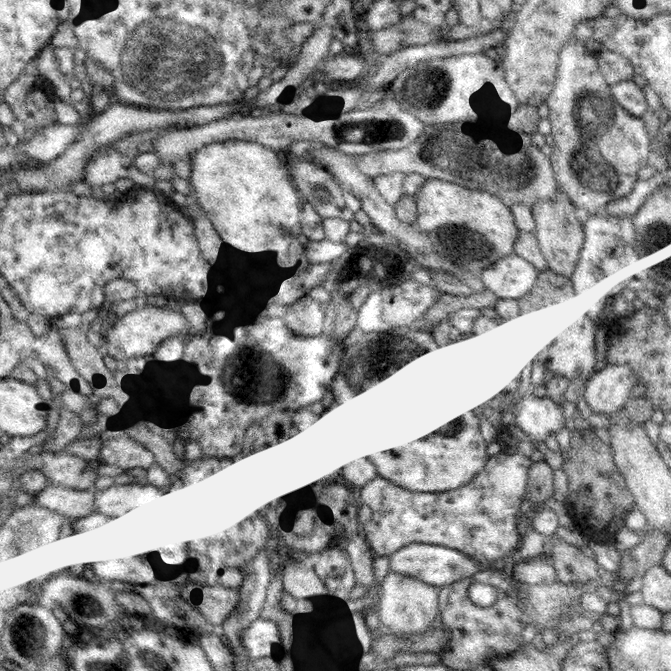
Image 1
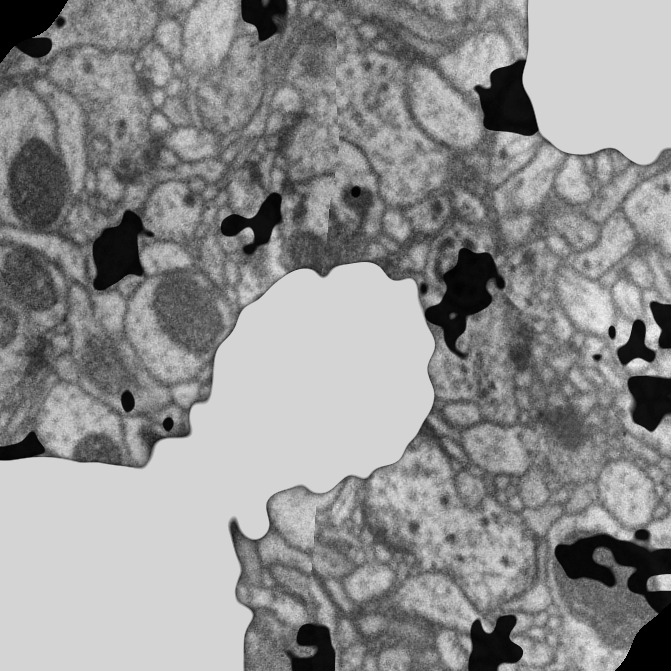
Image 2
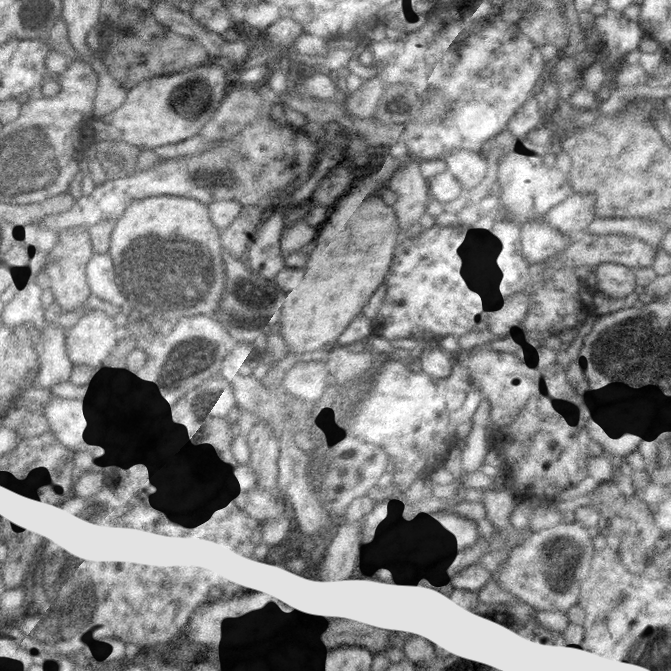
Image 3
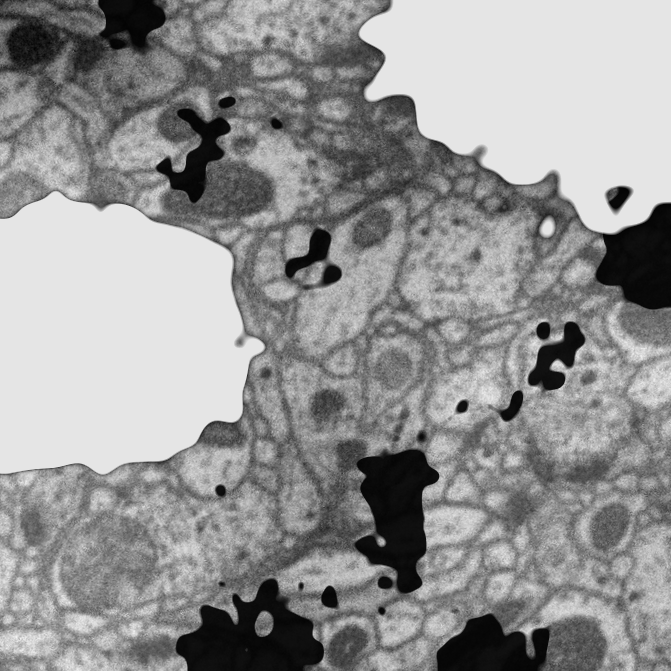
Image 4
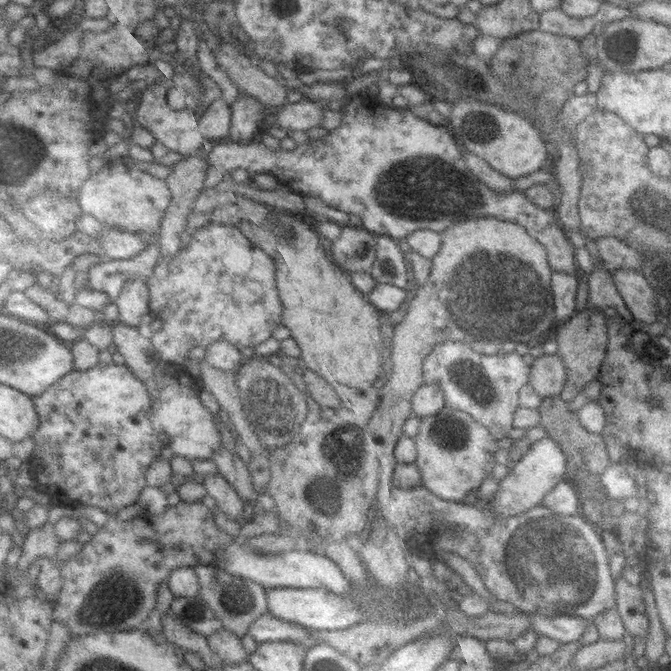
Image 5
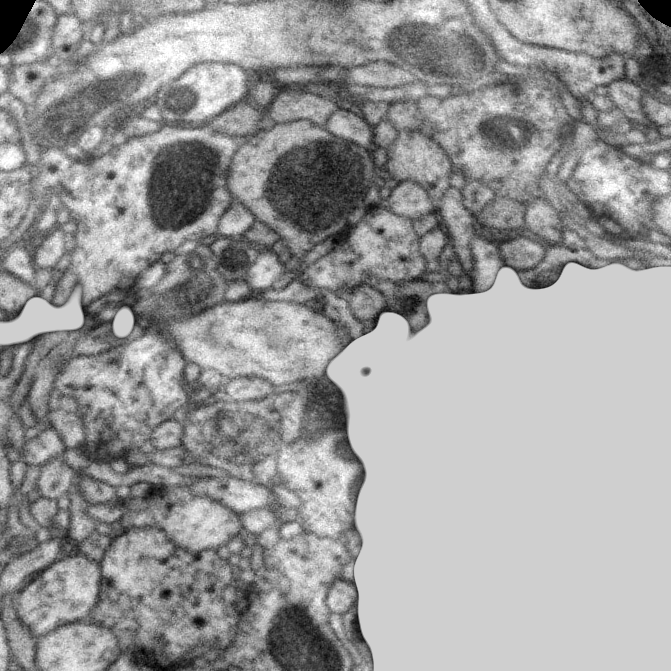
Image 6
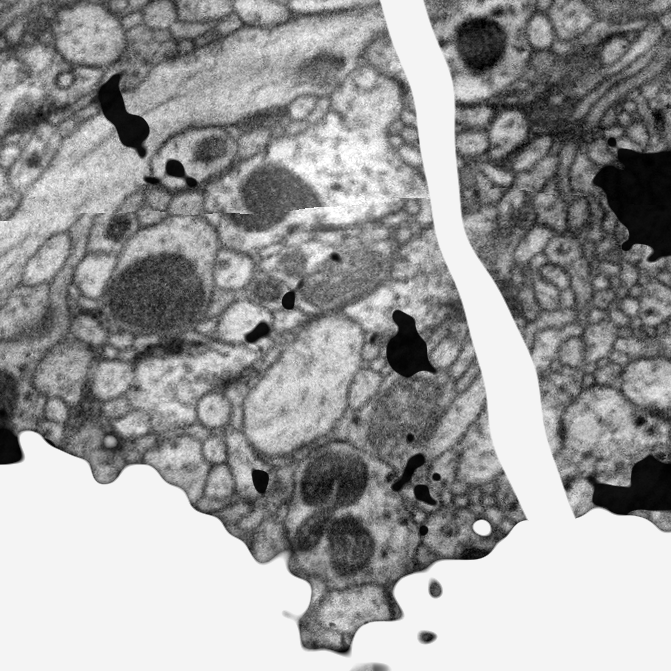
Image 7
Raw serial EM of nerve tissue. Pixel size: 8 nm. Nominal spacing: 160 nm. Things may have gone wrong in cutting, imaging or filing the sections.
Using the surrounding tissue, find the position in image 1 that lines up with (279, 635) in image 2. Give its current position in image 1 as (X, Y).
(174, 72)

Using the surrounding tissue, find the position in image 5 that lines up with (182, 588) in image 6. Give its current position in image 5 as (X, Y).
(106, 450)

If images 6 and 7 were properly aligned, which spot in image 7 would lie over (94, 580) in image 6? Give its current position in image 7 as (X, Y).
(634, 398)

